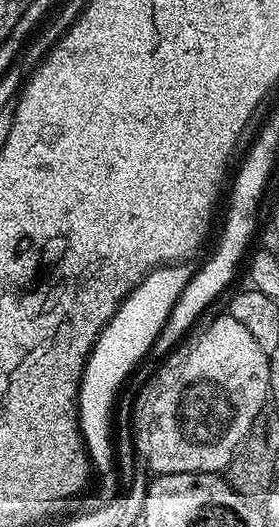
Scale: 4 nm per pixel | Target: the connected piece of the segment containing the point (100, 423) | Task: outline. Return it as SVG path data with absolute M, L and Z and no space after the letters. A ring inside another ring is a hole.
M177 262L166 264L163 268L156 268L144 277L141 284L137 284L120 304L120 308L112 315L112 321L102 330L102 334L96 339L96 345L88 356L88 365L84 367L84 376L80 380L80 399L78 411L80 414L80 432L84 435L84 446L88 450L91 471L94 473L94 484L96 480L97 501L111 501L117 495L118 477L116 475L116 453L114 451L114 423L112 424L112 410L110 404L116 400L116 391L124 384L124 379L136 368L136 363L143 356L147 357L152 351L152 344L156 341L157 334L163 330L164 323L168 321L170 310L174 310L177 298L182 290L195 275L197 265L192 262Z

